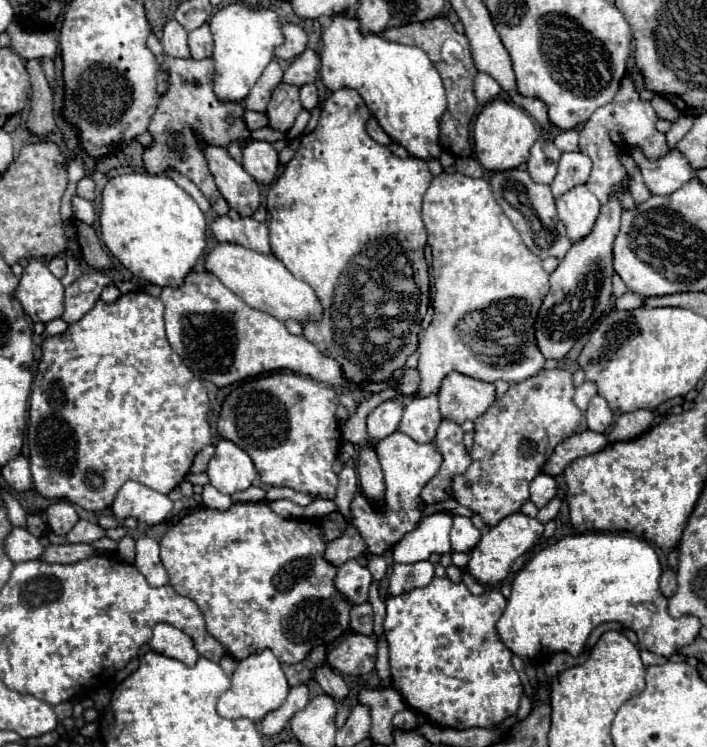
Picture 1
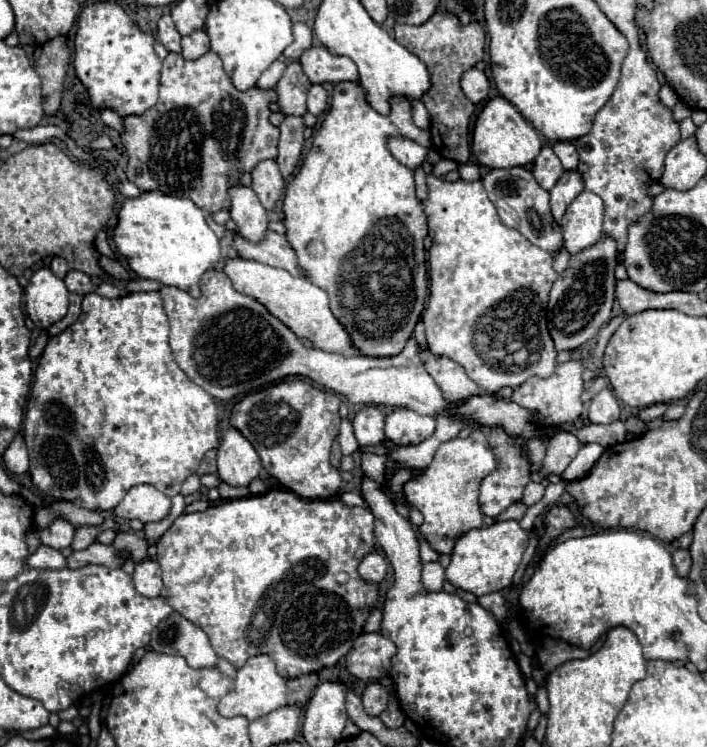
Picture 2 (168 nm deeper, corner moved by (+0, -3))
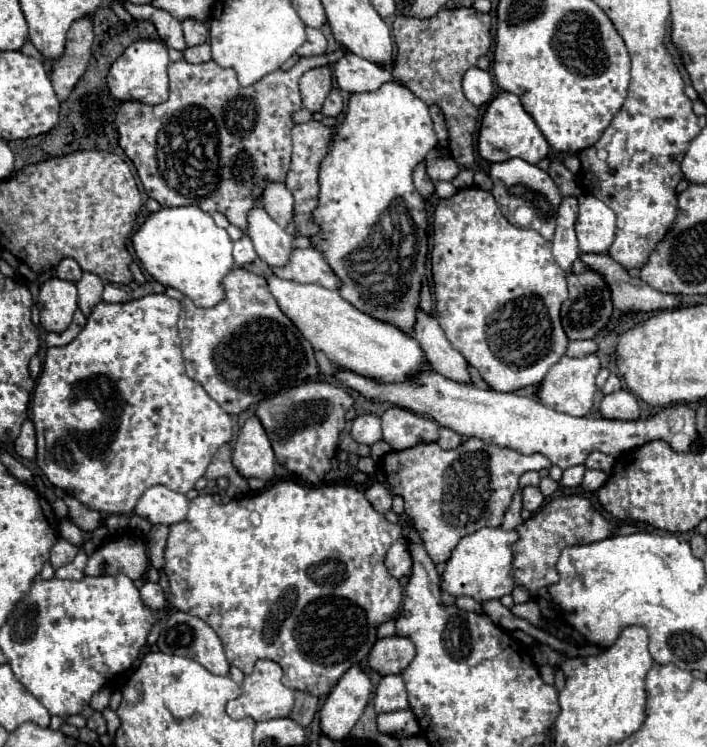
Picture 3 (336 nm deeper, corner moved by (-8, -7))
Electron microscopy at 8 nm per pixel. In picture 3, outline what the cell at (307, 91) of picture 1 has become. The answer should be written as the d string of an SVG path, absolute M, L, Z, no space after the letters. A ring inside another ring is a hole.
M335 88L335 90L331 90L329 98L327 98L327 100L325 100L325 104L323 104L323 114L325 114L325 116L339 116L339 114L341 114L341 110L343 110L341 90L339 90L339 88Z

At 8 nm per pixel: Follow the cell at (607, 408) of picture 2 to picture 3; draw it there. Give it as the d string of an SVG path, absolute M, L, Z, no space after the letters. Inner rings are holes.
M619 390L607 394L601 400L601 416L613 420L637 420L639 418L639 400L629 390Z

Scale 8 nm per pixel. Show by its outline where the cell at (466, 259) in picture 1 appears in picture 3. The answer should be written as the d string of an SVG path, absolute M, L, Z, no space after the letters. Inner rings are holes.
M463 188L455 196L439 200L435 208L431 270L435 282L435 318L449 342L481 372L483 380L497 392L541 384L549 368L565 354L569 342L559 318L561 304L567 298L567 276L553 262L551 242L535 230L511 224L501 214L491 192Z

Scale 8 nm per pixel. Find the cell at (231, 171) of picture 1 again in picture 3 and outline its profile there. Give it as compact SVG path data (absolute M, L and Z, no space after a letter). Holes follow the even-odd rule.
M253 208L249 212L249 230L247 234L253 240L253 246L263 262L271 268L285 266L289 262L289 254L293 250L293 238L285 228L277 226L263 208Z

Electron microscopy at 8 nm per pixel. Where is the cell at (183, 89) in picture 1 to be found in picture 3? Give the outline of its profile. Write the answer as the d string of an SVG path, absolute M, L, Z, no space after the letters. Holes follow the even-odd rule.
M323 54L323 56L311 56L311 58L299 58L295 62L295 66L291 70L275 70L271 74L267 74L265 78L261 78L259 82L255 82L253 86L247 86L243 88L239 82L237 82L237 74L231 70L231 68L221 68L217 62L209 60L205 64L189 64L185 60L181 62L171 62L169 64L169 98L161 104L143 104L143 102L137 102L137 100L129 100L129 102L123 102L117 110L117 130L119 130L119 146L123 148L123 152L127 154L127 158L133 162L143 186L145 186L145 192L149 198L155 198L161 206L199 206L201 210L205 212L221 212L227 216L227 220L241 228L243 232L247 232L247 212L255 206L255 202L261 198L265 186L269 182L285 182L285 176L289 172L289 166L291 166L291 128L293 128L293 114L297 110L303 108L301 104L301 94L299 94L299 78L311 70L311 68L317 68L317 66L323 66L323 64L331 64L331 56L329 54Z

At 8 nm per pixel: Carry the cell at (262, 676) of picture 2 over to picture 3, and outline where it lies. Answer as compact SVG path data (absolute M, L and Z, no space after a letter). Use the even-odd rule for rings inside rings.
M257 660L255 670L251 674L247 674L243 680L243 688L241 688L243 694L227 704L227 714L235 720L251 716L257 722L273 720L273 718L287 718L293 708L293 690L281 682L281 676L283 676L283 670L277 662Z

